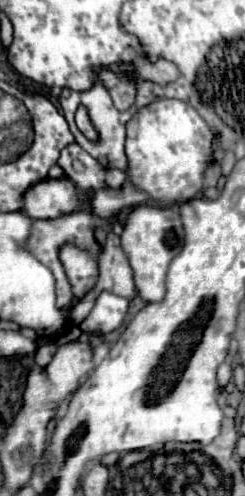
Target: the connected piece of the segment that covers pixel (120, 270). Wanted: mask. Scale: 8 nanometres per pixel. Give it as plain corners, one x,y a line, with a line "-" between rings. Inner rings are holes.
115,234
107,236
105,248
99,256
99,280
95,284
95,290
97,292
107,290
127,300
133,300
137,296
131,266
127,264
127,258
123,256
121,250
121,240

